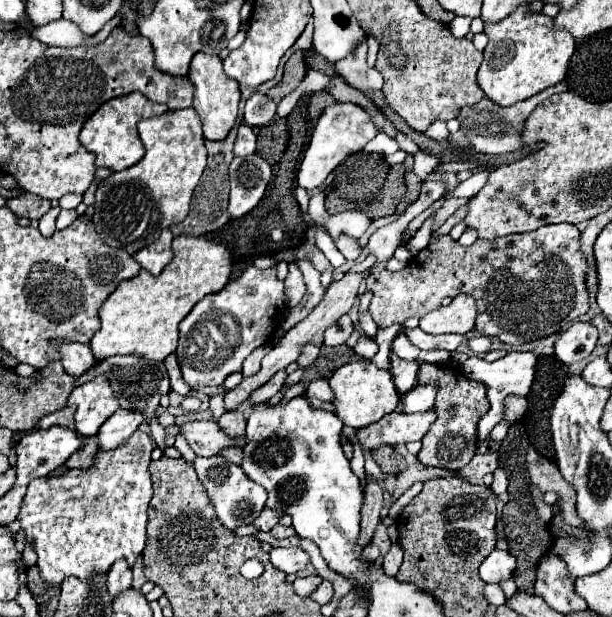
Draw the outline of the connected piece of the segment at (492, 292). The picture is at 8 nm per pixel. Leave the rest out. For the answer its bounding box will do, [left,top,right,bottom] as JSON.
[367,225,589,347]

